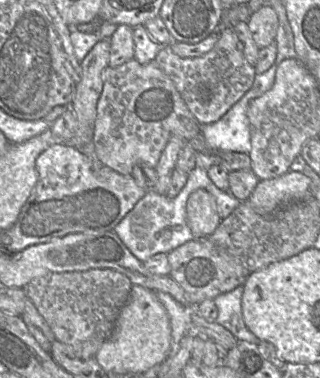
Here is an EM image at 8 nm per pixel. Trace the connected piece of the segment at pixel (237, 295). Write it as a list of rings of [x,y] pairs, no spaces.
[[[243,285],[215,297],[218,309],[216,323],[227,329],[238,341],[257,345],[259,339],[247,328],[242,315]]]

